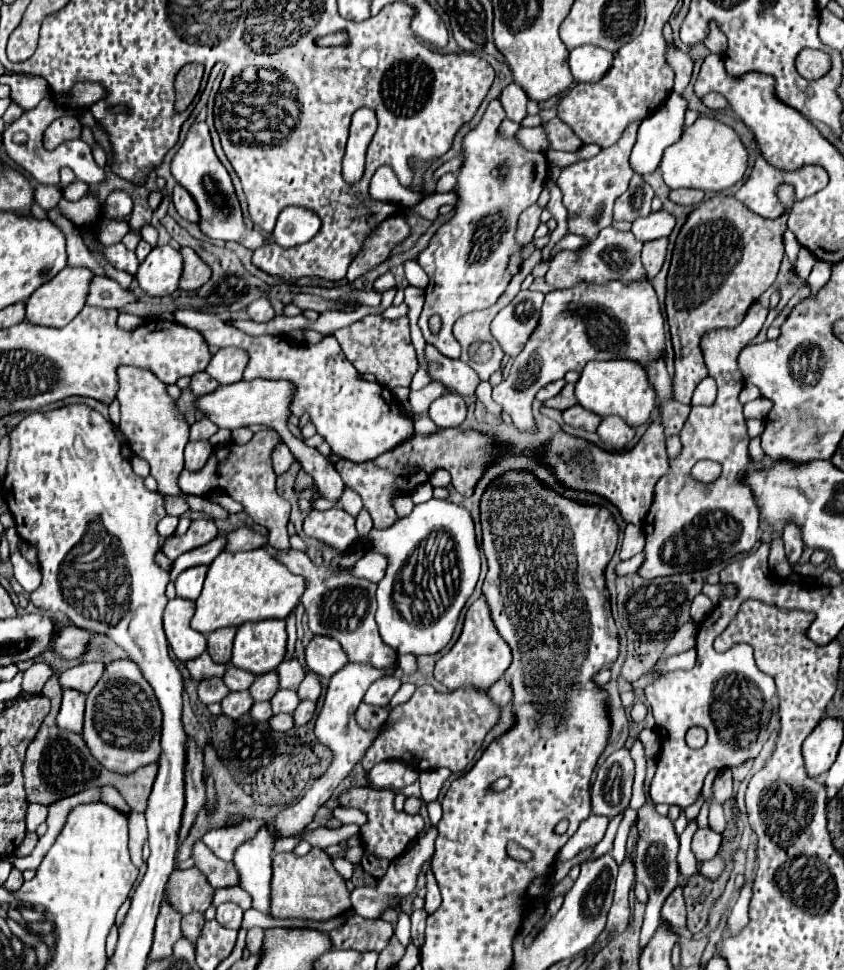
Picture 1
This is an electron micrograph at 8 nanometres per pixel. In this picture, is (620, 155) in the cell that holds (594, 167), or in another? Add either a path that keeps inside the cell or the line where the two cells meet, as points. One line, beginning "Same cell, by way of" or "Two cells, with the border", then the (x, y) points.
Same cell, by way of (604, 156)

